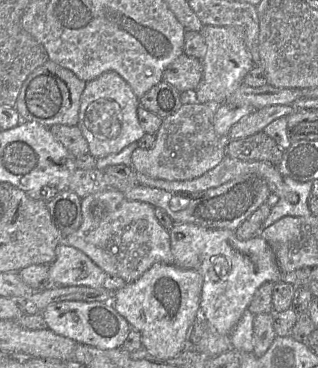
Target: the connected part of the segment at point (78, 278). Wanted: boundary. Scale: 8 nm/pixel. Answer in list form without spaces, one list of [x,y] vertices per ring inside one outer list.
[[[61,241],[55,259],[49,264],[52,286],[102,287],[107,276],[85,253]]]

